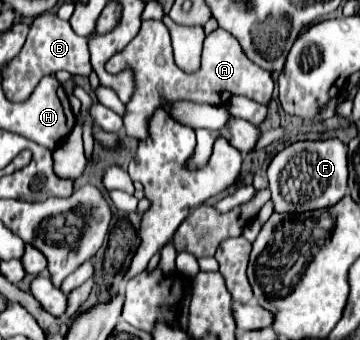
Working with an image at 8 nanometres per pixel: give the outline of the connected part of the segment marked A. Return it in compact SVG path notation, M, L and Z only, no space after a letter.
M144 21L138 35L126 45L126 49L116 53L106 63L108 73L122 73L126 69L130 69L134 75L134 95L126 103L122 119L126 135L136 139L146 137L148 117L156 111L156 105L166 107L168 101L178 101L178 99L188 99L208 105L226 105L234 95L244 95L266 105L272 99L272 91L276 87L272 75L260 69L258 65L252 65L252 61L248 61L248 57L240 49L240 43L224 29L216 29L206 36L200 69L194 73L184 73L174 63L170 31L162 21Z

